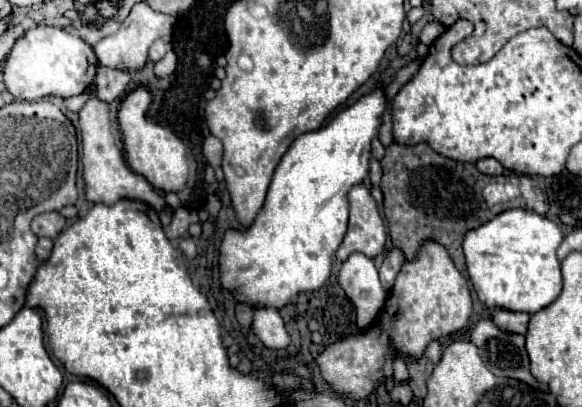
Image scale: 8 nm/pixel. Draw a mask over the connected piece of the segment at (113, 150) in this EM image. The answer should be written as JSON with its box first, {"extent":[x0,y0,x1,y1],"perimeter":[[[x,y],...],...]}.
{"extent":[79,94,165,212],"perimeter":[[[93,94],[93,98],[83,106],[79,116],[81,116],[81,136],[83,136],[85,198],[93,204],[97,204],[97,202],[115,204],[121,198],[133,198],[133,200],[147,202],[157,212],[161,212],[161,208],[165,206],[163,196],[157,194],[155,188],[141,174],[133,172],[127,166],[127,162],[123,158],[123,152],[115,146],[115,140],[113,140],[111,128],[109,128],[109,104],[97,100],[97,96]]]}

